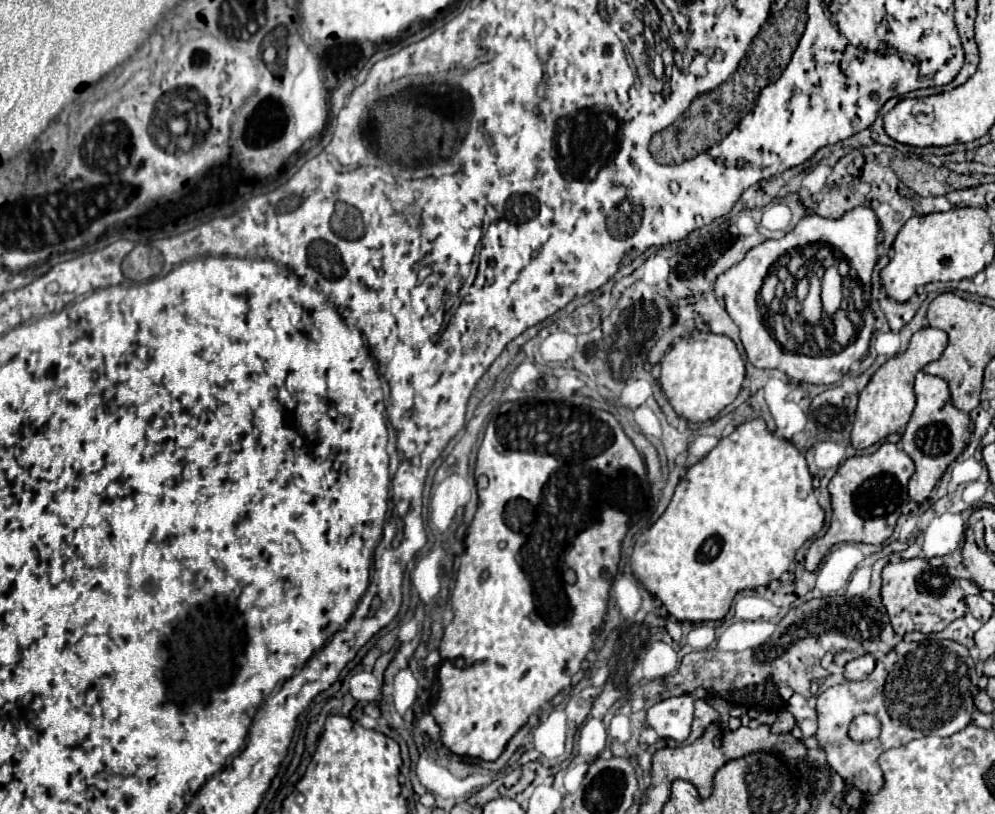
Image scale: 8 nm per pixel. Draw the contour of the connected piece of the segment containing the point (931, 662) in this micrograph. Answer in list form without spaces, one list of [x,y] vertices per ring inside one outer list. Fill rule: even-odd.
[[[923,640],[923,642],[901,642],[897,644],[889,654],[877,660],[875,670],[863,680],[853,682],[845,680],[843,684],[837,684],[833,688],[827,688],[823,694],[817,696],[817,740],[819,746],[827,752],[829,766],[843,776],[845,784],[849,788],[857,788],[863,794],[877,794],[883,788],[883,772],[877,764],[877,758],[883,750],[891,746],[907,744],[909,740],[923,738],[923,736],[951,736],[959,730],[963,730],[969,720],[971,712],[975,710],[973,698],[979,692],[977,688],[977,672],[975,672],[975,660],[971,658],[969,650],[953,640]],[[861,714],[873,714],[881,722],[881,734],[867,742],[855,742],[849,738],[849,726],[853,718]]]

